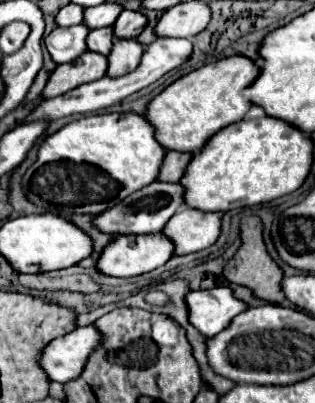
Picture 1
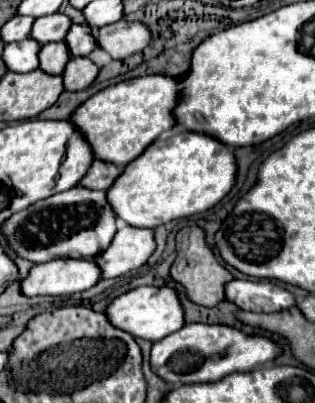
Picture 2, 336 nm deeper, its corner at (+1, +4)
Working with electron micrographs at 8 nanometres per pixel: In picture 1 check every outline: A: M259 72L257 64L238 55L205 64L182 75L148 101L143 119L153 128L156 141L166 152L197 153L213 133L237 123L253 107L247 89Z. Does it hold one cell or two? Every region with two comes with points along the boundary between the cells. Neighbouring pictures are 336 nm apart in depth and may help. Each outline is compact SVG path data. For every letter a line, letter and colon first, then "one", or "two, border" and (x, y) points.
A: one

